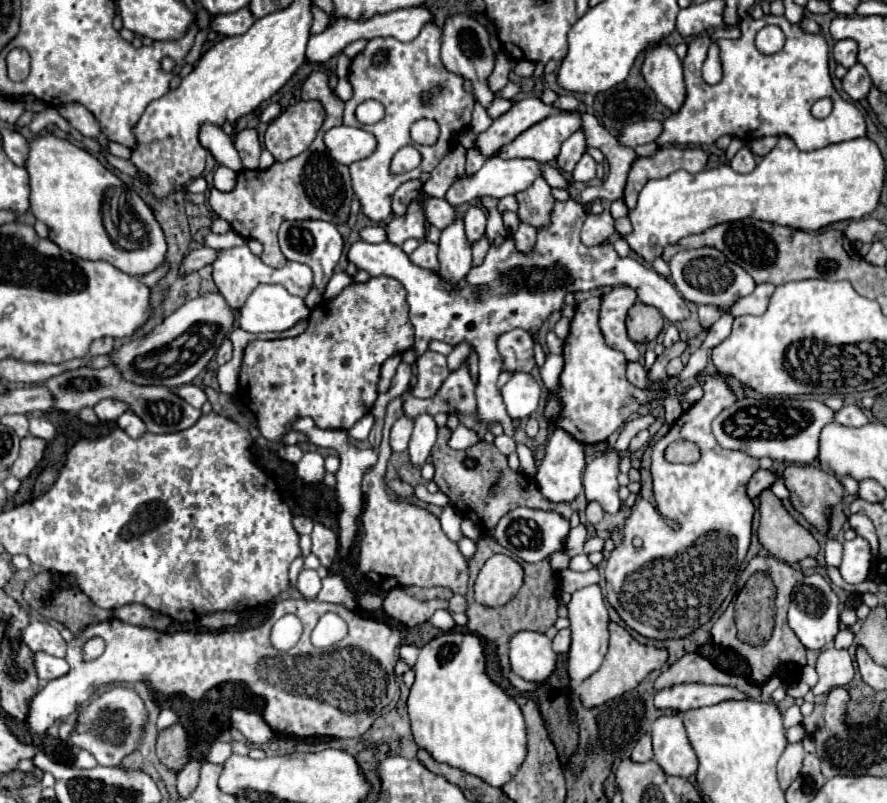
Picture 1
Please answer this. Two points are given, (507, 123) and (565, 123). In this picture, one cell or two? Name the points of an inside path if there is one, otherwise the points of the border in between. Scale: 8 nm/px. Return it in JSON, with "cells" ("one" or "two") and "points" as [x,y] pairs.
{"cells":"two","points":[[499,151],[503,148],[503,145],[508,145],[522,132],[534,126],[534,124],[542,122],[548,116],[563,114],[565,111]]}

